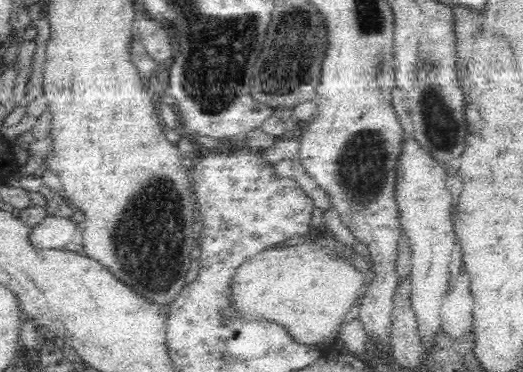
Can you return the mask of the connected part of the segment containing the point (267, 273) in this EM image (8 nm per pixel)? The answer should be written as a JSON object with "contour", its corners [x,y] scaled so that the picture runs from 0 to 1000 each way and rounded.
{"contour":[[[600,642],[543,667],[524,664],[509,669],[509,677],[493,677],[455,720],[447,742],[447,825],[470,852],[505,852],[532,868],[553,887],[570,919],[602,930],[637,901],[665,833],[685,817],[698,780],[692,766],[696,739],[662,688],[646,680],[646,672],[631,669]]]}

